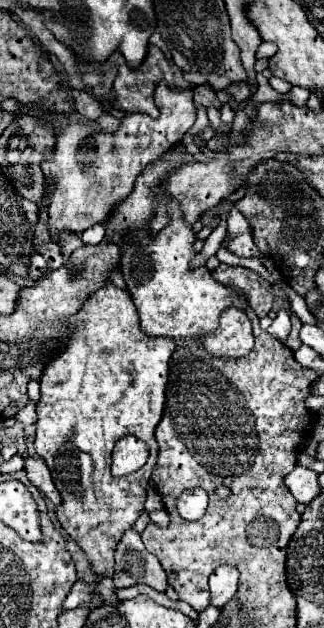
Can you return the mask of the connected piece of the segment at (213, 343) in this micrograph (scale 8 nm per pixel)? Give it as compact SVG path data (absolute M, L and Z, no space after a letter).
M225 309L219 319L219 329L199 339L209 353L217 357L243 357L253 349L251 321L241 309Z

